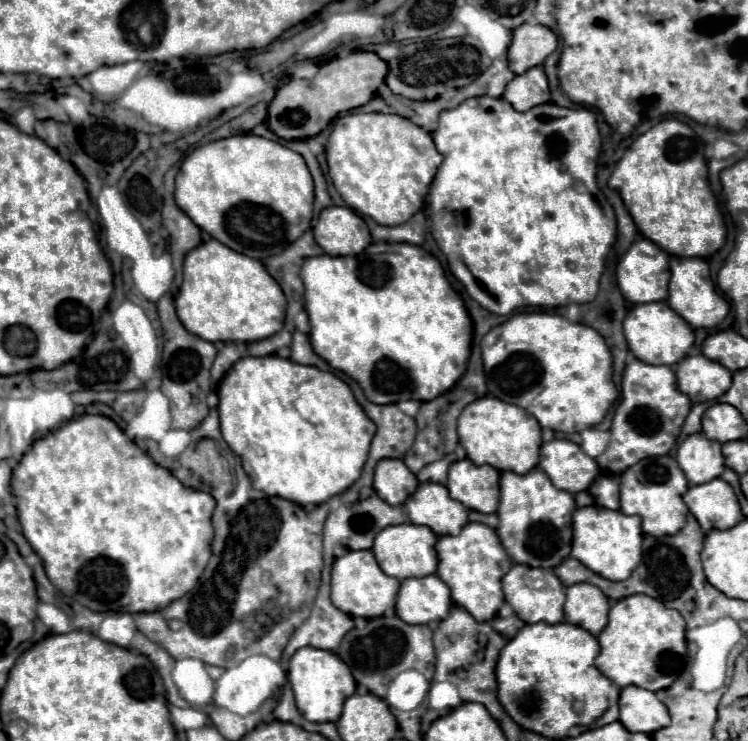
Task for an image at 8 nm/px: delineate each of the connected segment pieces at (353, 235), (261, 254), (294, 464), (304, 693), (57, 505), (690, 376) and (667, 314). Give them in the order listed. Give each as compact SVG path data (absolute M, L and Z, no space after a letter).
M346 206L324 208L314 226L314 238L330 256L362 254L372 244L366 222Z
M238 134L186 156L176 174L176 204L200 230L228 248L266 260L310 228L314 184L298 152L262 136Z
M276 354L262 358L244 356L218 384L218 398L222 438L242 458L242 468L256 490L296 500L300 506L322 504L344 492L360 476L376 426L356 402L350 386L332 372L302 366Z
M306 646L304 650L298 650L290 658L288 680L292 684L298 710L310 722L336 722L336 718L340 718L344 700L356 692L356 682L348 666L344 666L344 662L340 662L340 658L334 652L316 650L310 646Z
M84 414L78 416L60 430L50 432L48 436L40 438L34 442L34 446L22 456L20 464L14 468L12 476L12 492L16 496L16 508L18 508L18 518L22 524L22 532L34 552L42 558L46 574L50 574L50 582L64 592L66 596L74 598L82 606L98 612L152 612L168 606L168 602L182 598L192 586L198 582L200 574L204 572L204 566L208 564L210 558L210 542L212 542L212 510L216 506L214 498L206 492L196 492L192 488L184 488L166 468L160 468L158 464L152 462L148 454L144 454L110 418L100 416L100 414Z
M704 354L686 356L676 364L678 390L684 392L692 404L702 404L720 398L732 384L732 372L718 362L704 358Z
M666 302L634 306L624 320L624 336L634 356L646 364L676 364L694 344L694 330Z

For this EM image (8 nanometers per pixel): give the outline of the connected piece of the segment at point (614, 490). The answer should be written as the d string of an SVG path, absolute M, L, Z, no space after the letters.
M602 474L592 482L592 486L588 488L588 494L594 498L596 506L618 510L620 508L618 484L620 484L620 478L616 474Z

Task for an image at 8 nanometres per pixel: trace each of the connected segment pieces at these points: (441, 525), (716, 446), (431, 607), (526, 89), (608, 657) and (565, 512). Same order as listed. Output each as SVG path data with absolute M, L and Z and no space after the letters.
M436 482L418 484L402 508L412 524L428 526L438 536L456 536L468 522L468 510L448 496L446 486Z
M702 432L690 434L678 446L676 460L692 486L700 482L710 482L724 472L722 444L716 440L708 440Z
M436 574L408 578L396 596L396 614L408 624L430 624L444 620L450 612L450 604L450 590Z
M536 66L526 74L514 76L514 80L504 90L504 98L518 112L526 112L538 104L550 102L550 90L544 68Z
M634 594L614 602L610 620L600 632L600 654L594 666L616 686L638 686L650 692L668 688L686 664L686 622L678 610L666 608L662 602L644 594Z
M534 468L528 474L502 472L500 476L500 506L498 506L498 538L516 564L554 568L568 554L572 546L572 512L576 510L574 496L566 490L556 490L550 478Z

